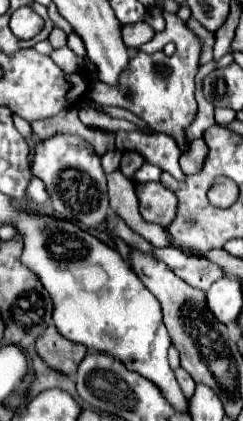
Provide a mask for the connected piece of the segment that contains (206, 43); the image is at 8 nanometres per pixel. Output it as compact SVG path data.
M189 18L185 24L187 24L187 28L189 28L193 34L197 34L197 38L201 40L201 60L199 60L199 64L209 62L209 60L213 58L213 42L215 42L213 34L207 32L203 26L199 26L199 22L195 22L193 18Z

